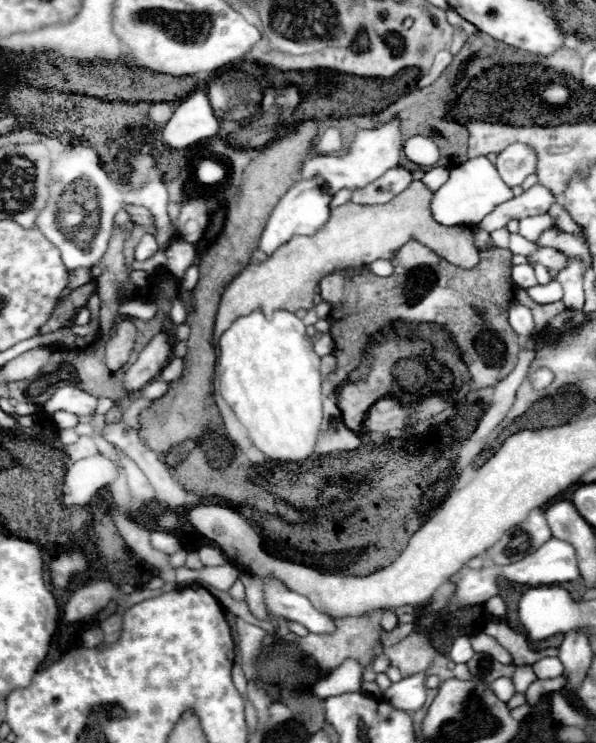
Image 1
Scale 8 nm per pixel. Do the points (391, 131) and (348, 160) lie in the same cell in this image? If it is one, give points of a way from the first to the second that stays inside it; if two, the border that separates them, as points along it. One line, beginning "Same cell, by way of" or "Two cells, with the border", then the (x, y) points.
Same cell, by way of (353, 159)

